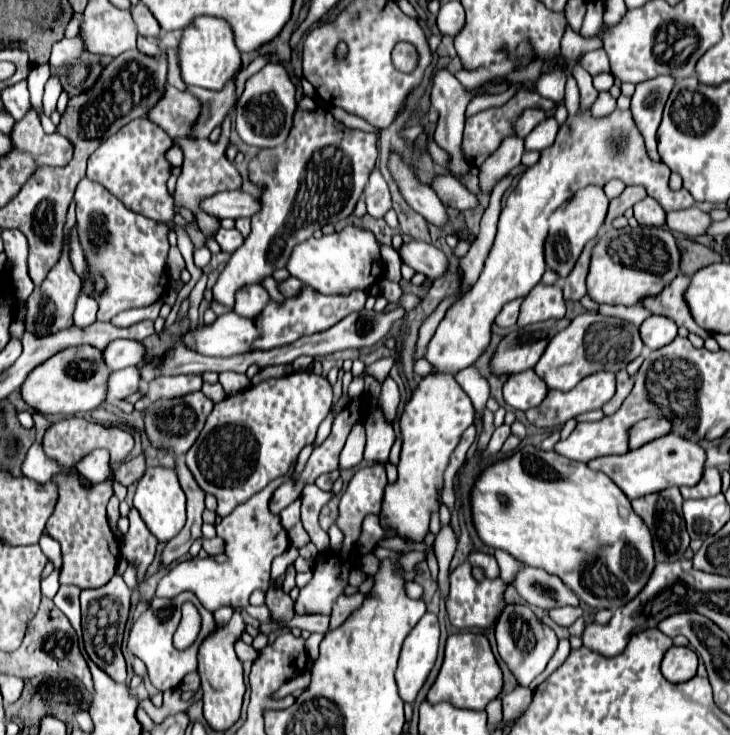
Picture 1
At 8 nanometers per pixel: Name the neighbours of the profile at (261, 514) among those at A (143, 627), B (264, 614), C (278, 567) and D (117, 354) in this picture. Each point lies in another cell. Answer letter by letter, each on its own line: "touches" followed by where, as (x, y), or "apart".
A: touches (193, 593)
B: touches (242, 607)
C: touches (271, 564)
D: apart

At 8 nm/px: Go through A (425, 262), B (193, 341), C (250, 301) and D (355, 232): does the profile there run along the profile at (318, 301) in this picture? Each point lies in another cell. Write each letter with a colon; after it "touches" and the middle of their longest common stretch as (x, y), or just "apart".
A: apart
B: touches (259, 332)
C: touches (261, 310)
D: touches (332, 294)

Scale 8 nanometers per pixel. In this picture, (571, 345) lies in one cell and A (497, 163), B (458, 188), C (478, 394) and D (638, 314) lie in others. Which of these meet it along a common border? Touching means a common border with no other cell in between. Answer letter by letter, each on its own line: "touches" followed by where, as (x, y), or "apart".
A: apart
B: apart
C: apart
D: touches (619, 318)

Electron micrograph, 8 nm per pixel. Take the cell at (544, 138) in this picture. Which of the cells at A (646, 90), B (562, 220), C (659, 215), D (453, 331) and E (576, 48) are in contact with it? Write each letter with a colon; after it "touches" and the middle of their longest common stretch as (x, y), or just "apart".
A: apart
B: apart
C: apart
D: touches (553, 142)
E: apart

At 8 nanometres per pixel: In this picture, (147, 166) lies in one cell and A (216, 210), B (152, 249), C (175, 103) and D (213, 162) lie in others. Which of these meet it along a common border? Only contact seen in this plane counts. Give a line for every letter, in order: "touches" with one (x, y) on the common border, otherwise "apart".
A: apart
B: touches (121, 201)
C: touches (159, 127)
D: touches (173, 205)

